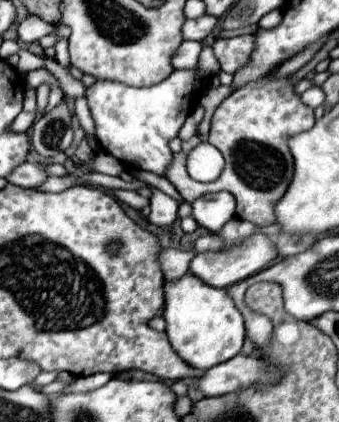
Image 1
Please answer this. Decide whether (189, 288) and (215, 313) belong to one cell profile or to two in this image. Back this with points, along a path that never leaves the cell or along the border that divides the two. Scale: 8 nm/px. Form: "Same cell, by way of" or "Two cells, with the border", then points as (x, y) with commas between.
Same cell, by way of (199, 303)

